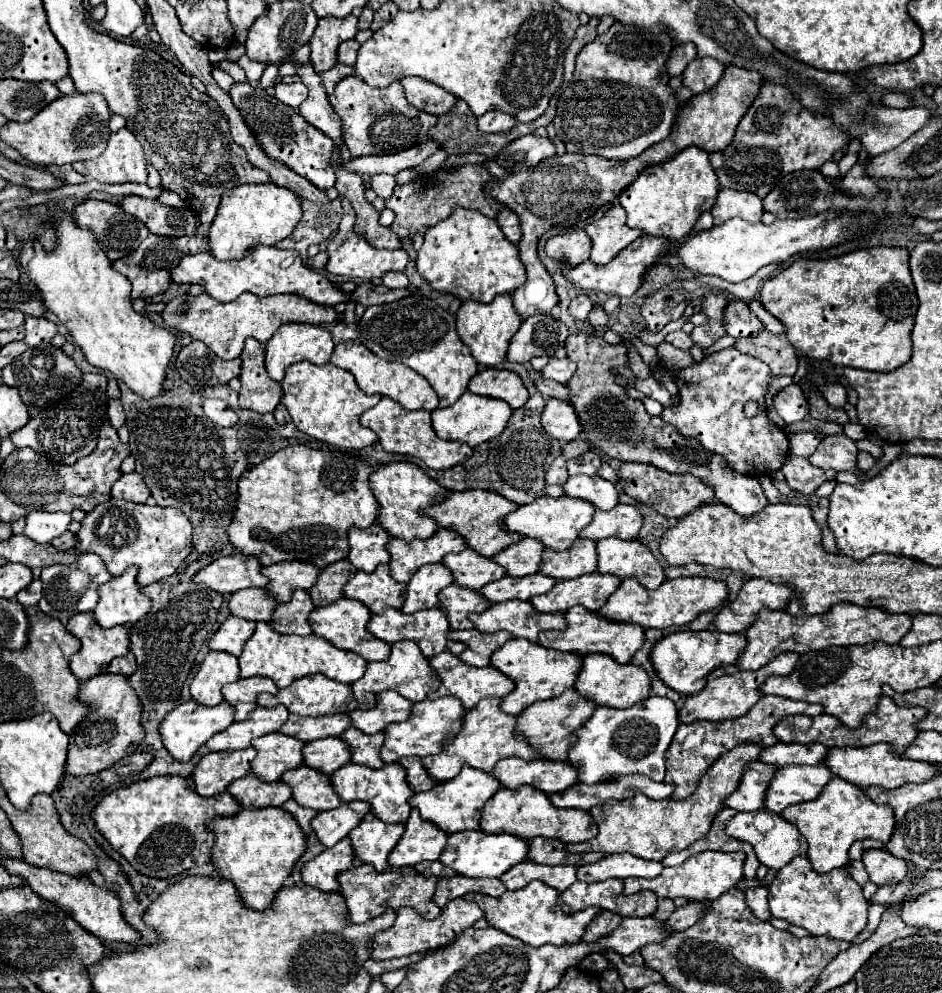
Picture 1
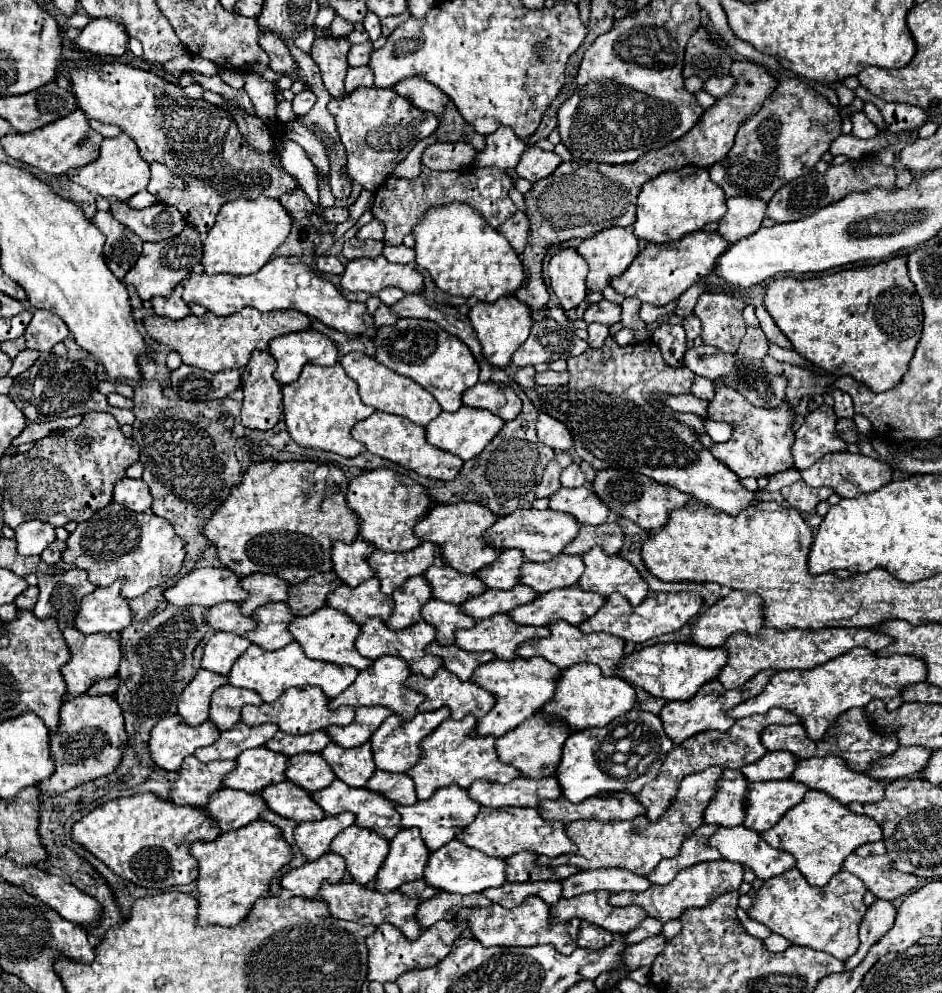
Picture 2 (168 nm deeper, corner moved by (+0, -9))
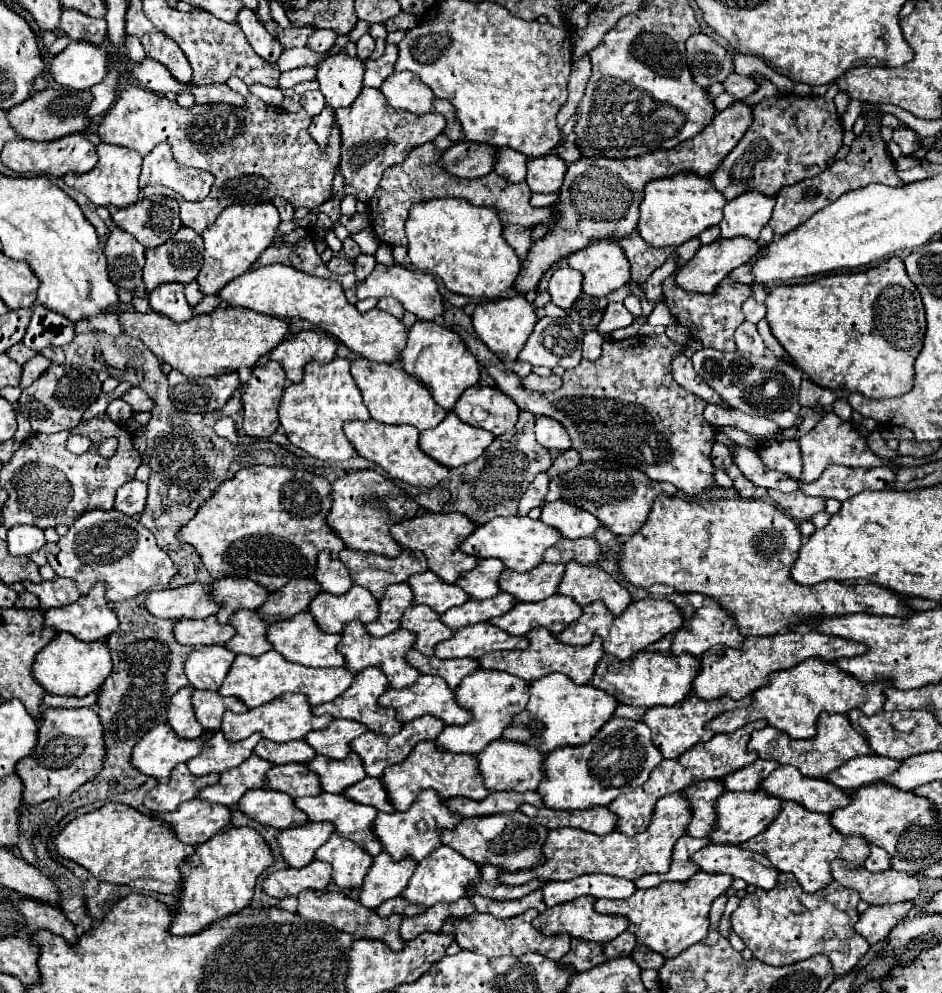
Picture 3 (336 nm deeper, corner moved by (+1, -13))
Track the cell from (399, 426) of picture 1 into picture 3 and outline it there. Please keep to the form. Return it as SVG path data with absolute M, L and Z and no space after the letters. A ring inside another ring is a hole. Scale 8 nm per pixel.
M370 419L366 423L364 421L350 421L344 425L344 433L360 457L378 463L394 479L406 481L416 487L434 487L448 477L450 469L446 465L434 461L432 457L428 457L420 449L420 445L418 445L420 431L410 425L386 425L386 423L378 423L374 419Z

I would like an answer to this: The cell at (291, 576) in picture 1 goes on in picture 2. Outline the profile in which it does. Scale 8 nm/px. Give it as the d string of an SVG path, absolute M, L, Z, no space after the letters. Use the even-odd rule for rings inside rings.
M255 573L249 577L243 577L241 583L243 589L247 589L249 597L247 601L241 603L243 613L251 615L257 607L271 603L271 601L287 601L287 589L289 583L281 581L277 575L267 575L267 573Z

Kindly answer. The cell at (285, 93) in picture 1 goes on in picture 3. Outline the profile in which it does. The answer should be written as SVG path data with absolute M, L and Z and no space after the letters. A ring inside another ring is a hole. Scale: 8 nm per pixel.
M306 91L306 93L302 95L300 103L302 103L304 111L306 111L310 117L314 117L314 113L320 113L320 111L322 111L322 105L326 105L326 101L324 101L324 97L322 97L320 91Z

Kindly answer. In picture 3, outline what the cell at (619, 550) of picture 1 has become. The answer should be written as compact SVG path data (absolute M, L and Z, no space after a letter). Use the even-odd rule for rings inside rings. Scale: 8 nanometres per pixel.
M576 561L566 565L566 573L558 589L562 595L572 597L580 605L600 599L614 615L620 615L626 605L632 603L632 595L626 591L626 587L612 579L610 573L604 573L596 565L580 565Z

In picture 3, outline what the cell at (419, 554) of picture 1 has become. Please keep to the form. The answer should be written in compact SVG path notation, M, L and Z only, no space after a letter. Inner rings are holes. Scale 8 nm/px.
M344 549L340 553L340 561L344 561L350 569L354 583L366 587L376 599L382 599L388 585L404 583L410 575L428 571L426 557L408 549L404 549L404 553L400 553L400 557L394 559Z

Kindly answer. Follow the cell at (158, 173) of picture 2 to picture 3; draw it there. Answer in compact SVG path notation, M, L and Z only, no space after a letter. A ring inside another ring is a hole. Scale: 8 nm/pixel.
M166 143L158 145L150 155L144 157L140 173L140 189L150 183L158 183L174 189L186 201L202 201L208 195L212 181L214 177L206 171L178 165L172 159L170 145Z

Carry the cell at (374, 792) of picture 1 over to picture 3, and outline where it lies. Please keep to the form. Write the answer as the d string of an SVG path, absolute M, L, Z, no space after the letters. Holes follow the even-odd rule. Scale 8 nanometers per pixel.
M322 791L320 795L316 797L302 797L302 799L296 799L294 805L298 809L302 809L310 821L330 821L336 825L336 833L340 837L346 837L346 839L352 839L354 843L362 845L368 853L372 853L374 857L382 851L382 845L378 841L378 837L374 835L374 819L378 815L378 811L374 807L368 807L368 805L362 805L362 803L356 803L352 799L348 799L346 795L338 795L338 793L326 793Z

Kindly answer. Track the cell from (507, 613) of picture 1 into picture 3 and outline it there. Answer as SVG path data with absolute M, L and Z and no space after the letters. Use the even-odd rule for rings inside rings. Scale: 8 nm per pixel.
M478 623L466 629L458 629L454 637L436 645L436 657L450 659L450 657L472 657L480 659L486 653L498 649L526 649L530 641L526 637L514 637L504 633L492 623Z

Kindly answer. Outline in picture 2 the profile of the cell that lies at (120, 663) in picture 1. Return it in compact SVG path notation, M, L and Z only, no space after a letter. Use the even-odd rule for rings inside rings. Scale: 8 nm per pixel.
M111 677L111 679L103 679L103 681L95 683L91 689L87 689L87 693L89 695L113 695L117 691L117 687L119 687L119 681L115 677Z

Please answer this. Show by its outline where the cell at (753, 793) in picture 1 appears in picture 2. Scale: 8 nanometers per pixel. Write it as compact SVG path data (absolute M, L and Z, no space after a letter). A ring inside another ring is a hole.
M723 769L715 797L711 799L709 807L703 813L705 823L713 823L719 827L741 825L745 819L743 797L747 793L747 785L749 783L741 771Z

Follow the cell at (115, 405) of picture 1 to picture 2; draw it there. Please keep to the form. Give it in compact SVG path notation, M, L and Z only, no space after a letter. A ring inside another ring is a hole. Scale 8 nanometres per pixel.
M41 353L39 361L35 361L35 365L31 369L27 369L19 377L15 377L9 397L23 411L23 415L35 423L49 423L59 417L85 415L89 411L105 411L105 413L111 413L119 425L123 425L123 423L133 425L135 413L111 407L107 403L105 395L99 393L97 385L99 385L99 381L97 381L95 373L89 371L87 367L83 367L81 363L57 357L53 353Z

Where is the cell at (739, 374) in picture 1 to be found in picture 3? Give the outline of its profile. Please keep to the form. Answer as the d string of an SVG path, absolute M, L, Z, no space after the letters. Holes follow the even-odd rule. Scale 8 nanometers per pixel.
M796 439L766 441L766 443L758 445L754 451L766 469L780 471L792 479L800 479L802 455L800 455Z

